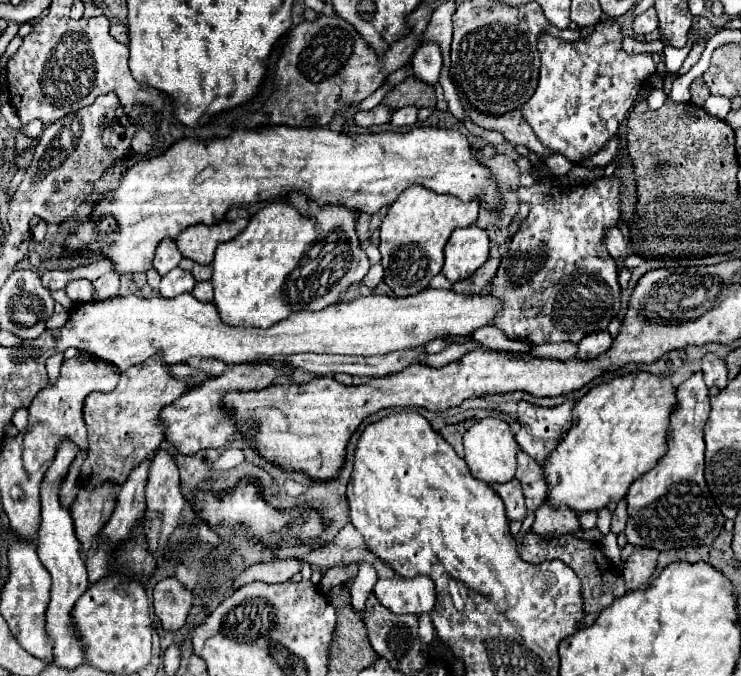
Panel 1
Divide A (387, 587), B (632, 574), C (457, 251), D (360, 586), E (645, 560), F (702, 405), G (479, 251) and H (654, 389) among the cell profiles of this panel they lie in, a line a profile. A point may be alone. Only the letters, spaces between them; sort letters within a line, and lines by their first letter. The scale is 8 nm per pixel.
A
B E
C G
D
F
H

